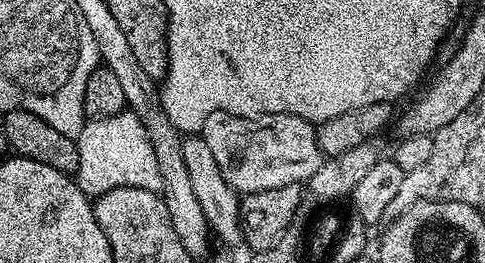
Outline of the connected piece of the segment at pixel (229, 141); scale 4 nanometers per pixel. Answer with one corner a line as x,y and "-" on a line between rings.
218,110
205,120
201,136
217,159
221,176
225,176
225,180
235,189
236,194
242,196
265,192
269,188
281,188
285,184
306,183
307,179
313,176
313,172
321,168
325,157
315,135
316,129
316,123
306,122
301,116
292,114
262,114
256,118
246,118

